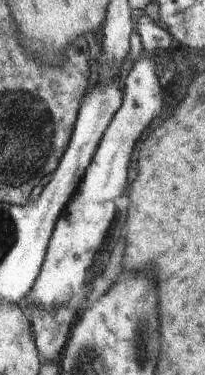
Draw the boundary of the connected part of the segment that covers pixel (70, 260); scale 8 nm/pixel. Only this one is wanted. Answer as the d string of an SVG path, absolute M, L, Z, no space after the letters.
M142 41L149 56L139 59L133 64L131 71L124 81L124 98L115 112L111 123L102 135L102 141L94 152L93 161L82 175L80 183L71 196L70 203L63 209L63 213L54 227L46 251L38 279L35 280L31 293L27 295L30 309L35 306L42 308L56 308L75 299L81 291L87 267L91 267L97 249L101 249L107 229L115 217L115 197L123 195L127 187L127 167L133 153L133 147L141 133L163 115L163 101L161 101L161 87L155 75L155 56L149 47L153 41Z

